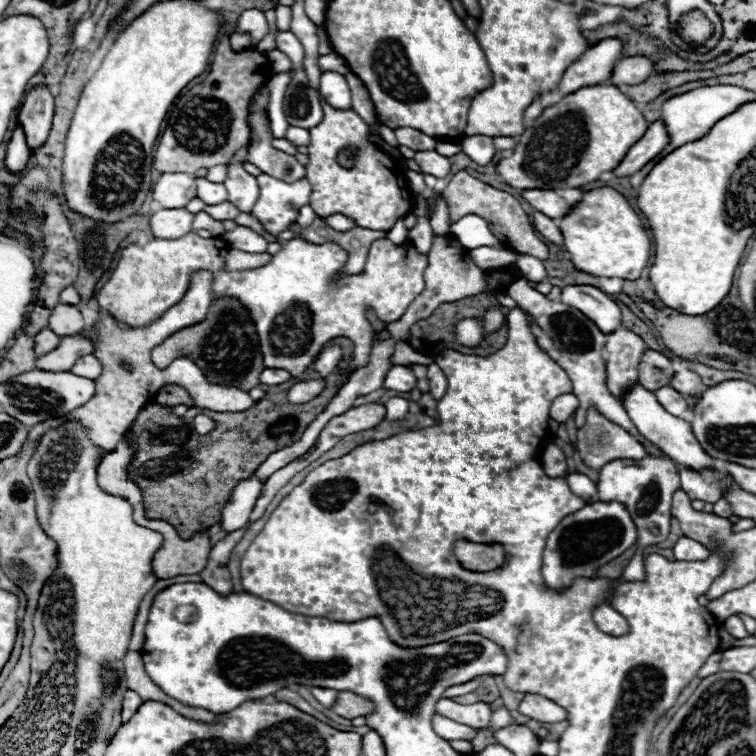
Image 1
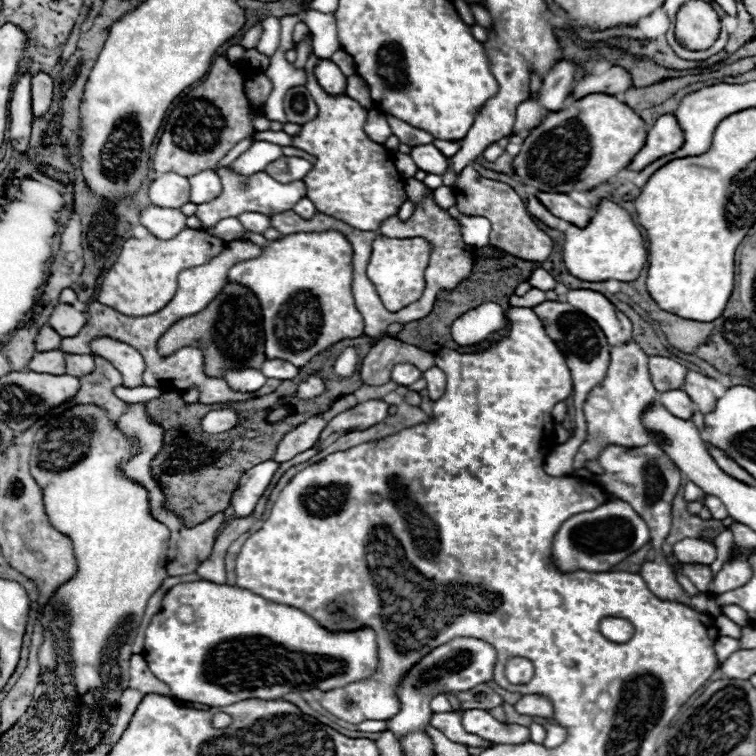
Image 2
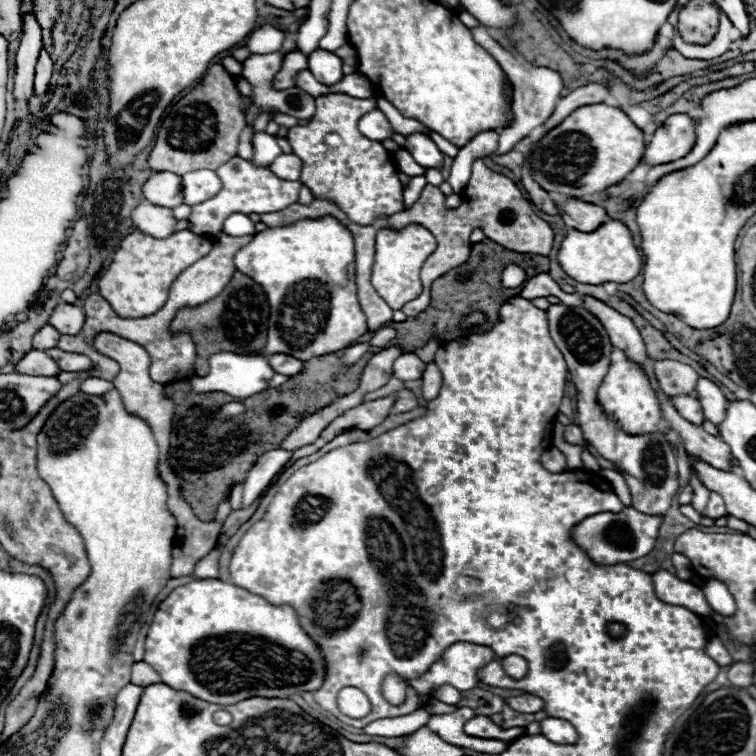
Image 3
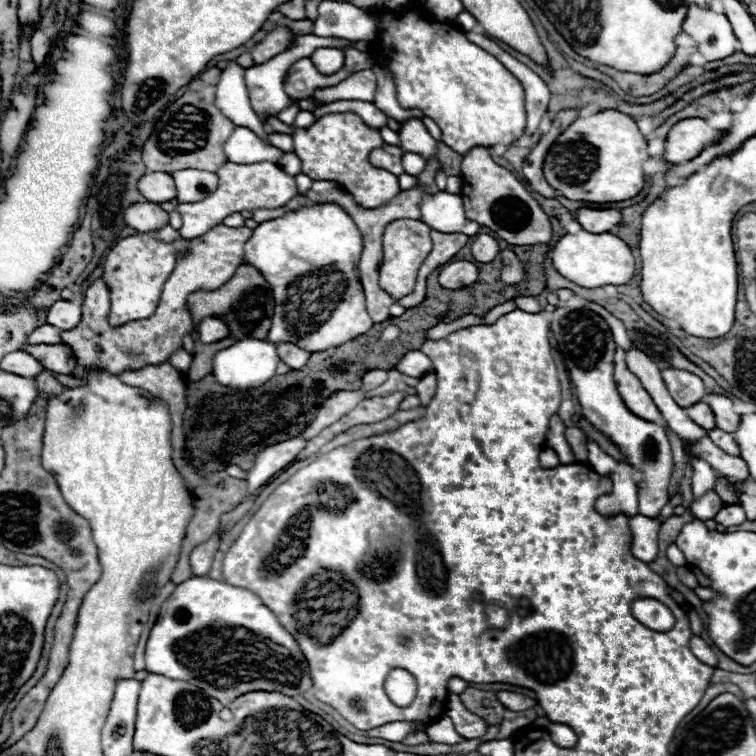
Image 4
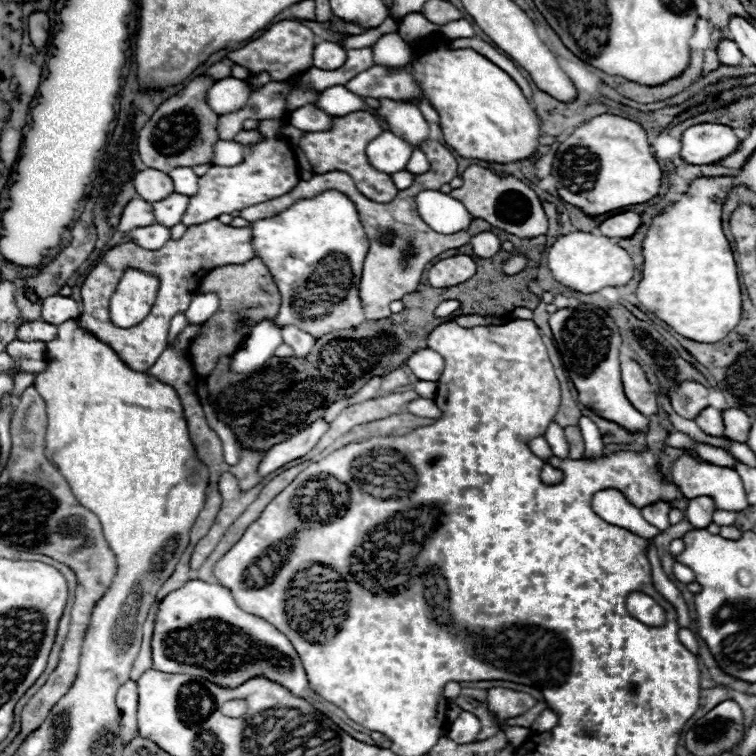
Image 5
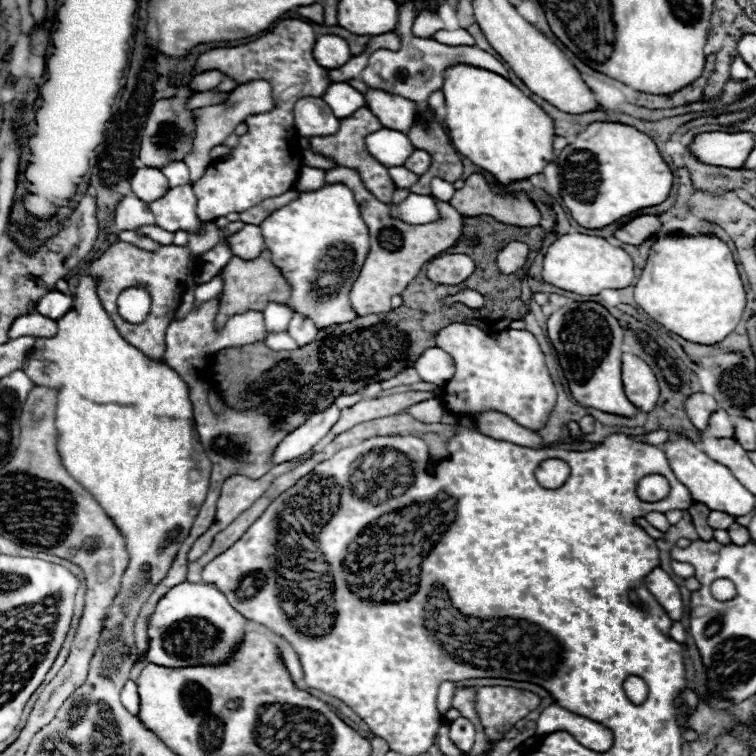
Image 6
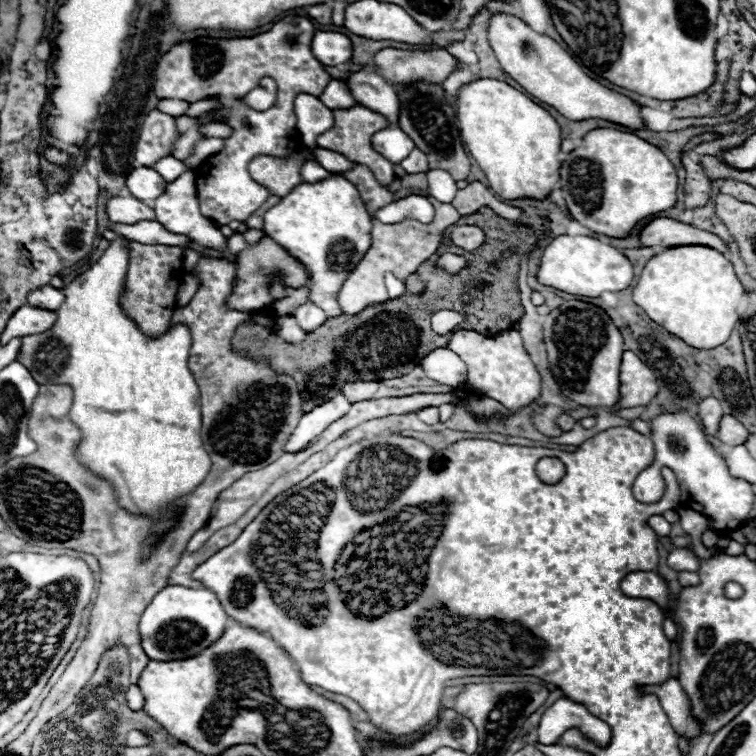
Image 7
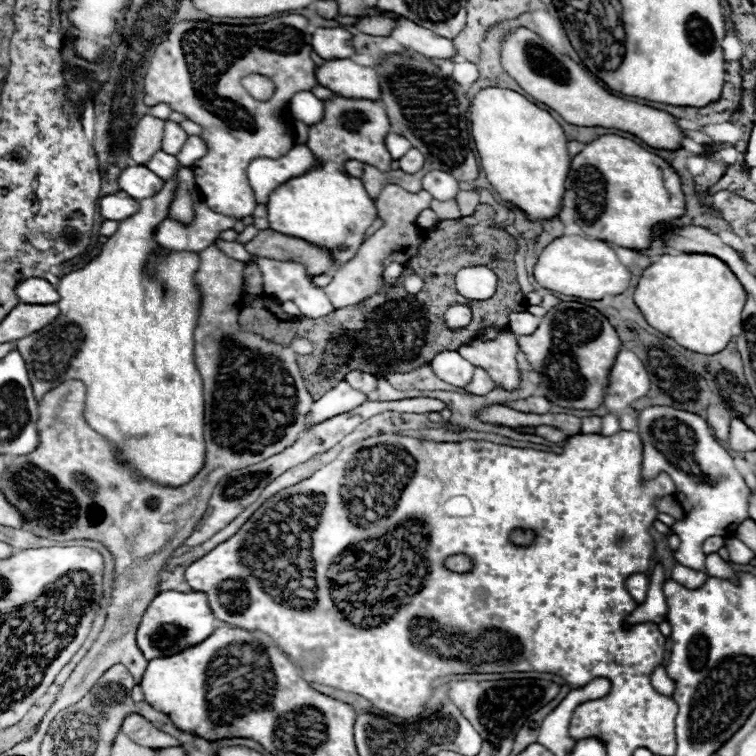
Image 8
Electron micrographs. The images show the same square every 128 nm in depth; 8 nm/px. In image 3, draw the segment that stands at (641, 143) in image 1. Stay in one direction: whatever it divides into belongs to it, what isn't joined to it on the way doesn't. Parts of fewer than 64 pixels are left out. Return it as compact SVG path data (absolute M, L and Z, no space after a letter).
M672 114L652 136L652 142L646 146L644 152L644 160L648 160L650 164L668 164L670 160L678 160L682 156L686 156L696 140L696 120L690 118L688 114Z

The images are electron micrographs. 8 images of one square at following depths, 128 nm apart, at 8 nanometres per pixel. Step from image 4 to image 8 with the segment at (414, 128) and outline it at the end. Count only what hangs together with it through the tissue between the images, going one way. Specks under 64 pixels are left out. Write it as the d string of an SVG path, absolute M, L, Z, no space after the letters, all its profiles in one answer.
M350 58L326 60L322 66L316 66L316 80L330 92L346 98L380 100L380 86L374 68L360 66Z

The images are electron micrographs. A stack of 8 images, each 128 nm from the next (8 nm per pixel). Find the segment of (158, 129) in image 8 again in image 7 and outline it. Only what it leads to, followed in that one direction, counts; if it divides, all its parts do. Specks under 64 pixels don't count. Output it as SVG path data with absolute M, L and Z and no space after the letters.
M152 110L146 116L140 130L140 140L134 152L136 160L142 166L154 166L156 160L170 154L176 136L178 136L178 130L174 126L174 116Z

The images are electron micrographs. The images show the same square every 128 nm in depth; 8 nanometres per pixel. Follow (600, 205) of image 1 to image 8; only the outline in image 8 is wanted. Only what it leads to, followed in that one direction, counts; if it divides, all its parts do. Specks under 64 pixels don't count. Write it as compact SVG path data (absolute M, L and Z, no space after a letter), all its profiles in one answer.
M560 236L552 240L538 256L534 278L542 288L586 300L602 300L608 294L622 294L630 284L630 272L620 264L616 252L606 242L588 240L582 236Z

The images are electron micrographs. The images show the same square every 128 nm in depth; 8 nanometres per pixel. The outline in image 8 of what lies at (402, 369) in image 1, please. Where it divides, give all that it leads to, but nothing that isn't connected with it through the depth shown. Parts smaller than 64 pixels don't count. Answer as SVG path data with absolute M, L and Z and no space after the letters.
M446 350L446 352L440 352L432 362L430 366L434 368L436 376L452 386L458 386L458 388L466 388L466 384L470 384L472 376L474 376L474 366L464 360L456 350Z

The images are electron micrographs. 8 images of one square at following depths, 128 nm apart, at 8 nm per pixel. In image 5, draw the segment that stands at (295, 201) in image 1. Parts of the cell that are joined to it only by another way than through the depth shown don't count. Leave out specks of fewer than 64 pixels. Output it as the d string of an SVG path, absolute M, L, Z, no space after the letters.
M294 88L288 96L286 96L286 108L284 114L280 116L280 120L262 120L258 124L258 132L264 136L260 142L256 144L248 144L244 146L244 160L236 166L212 166L206 176L202 176L198 180L200 188L196 192L196 196L190 198L188 204L188 212L184 214L182 224L192 226L192 224L200 224L200 222L208 222L218 218L220 214L230 214L234 210L242 210L248 208L252 204L260 204L278 196L288 194L298 182L300 182L300 168L298 168L298 160L294 156L294 150L290 146L290 140L282 134L282 126L288 120L288 114L304 104L316 102L320 96L320 92L316 90L300 90Z

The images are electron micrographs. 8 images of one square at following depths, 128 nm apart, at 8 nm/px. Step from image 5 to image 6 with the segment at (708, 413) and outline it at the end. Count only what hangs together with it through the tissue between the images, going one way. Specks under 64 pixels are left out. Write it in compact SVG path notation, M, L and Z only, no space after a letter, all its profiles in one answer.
M718 410L710 416L706 432L708 436L732 436L734 438L734 422L724 410Z

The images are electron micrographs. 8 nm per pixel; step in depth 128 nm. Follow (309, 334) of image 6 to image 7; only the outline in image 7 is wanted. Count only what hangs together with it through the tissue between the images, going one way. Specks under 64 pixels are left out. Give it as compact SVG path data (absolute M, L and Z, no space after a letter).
M308 300L308 302L300 304L300 308L296 308L294 318L298 320L298 324L302 326L304 332L310 332L310 330L318 328L318 326L328 318L328 316L324 314L322 308L318 308L316 304L312 304L312 302Z

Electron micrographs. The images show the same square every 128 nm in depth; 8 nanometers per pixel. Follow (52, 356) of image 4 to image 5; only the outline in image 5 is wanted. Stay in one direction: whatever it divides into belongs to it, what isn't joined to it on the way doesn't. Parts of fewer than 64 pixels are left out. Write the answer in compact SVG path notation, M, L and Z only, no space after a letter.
M14 340L6 346L8 356L12 356L16 360L14 370L8 370L10 376L22 372L40 372L42 368L46 368L46 360L44 360L44 350L46 344L40 340L32 340L32 342L22 342L22 340Z

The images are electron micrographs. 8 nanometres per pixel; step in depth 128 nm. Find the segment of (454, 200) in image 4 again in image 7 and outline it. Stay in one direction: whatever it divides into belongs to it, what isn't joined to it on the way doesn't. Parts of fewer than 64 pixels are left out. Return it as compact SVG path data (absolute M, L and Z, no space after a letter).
M408 196L398 202L392 202L376 212L376 220L382 224L396 224L404 218L414 218L422 224L428 224L434 220L434 208L428 202L428 198L422 196Z

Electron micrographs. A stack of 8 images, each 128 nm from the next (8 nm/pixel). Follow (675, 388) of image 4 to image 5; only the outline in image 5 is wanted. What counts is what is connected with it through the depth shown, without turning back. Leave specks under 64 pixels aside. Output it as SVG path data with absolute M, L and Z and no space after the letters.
M682 382L672 392L672 408L676 414L694 420L704 408L708 408L708 388L698 382Z

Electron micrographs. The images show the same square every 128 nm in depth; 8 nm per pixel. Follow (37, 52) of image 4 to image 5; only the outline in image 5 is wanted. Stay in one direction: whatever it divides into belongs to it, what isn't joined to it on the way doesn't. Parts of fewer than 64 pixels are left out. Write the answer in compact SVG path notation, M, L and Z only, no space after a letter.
M32 12L30 14L30 18L28 18L28 32L30 32L32 44L36 48L42 48L48 42L48 36L50 36L48 28L50 28L50 22L48 22L46 12Z

